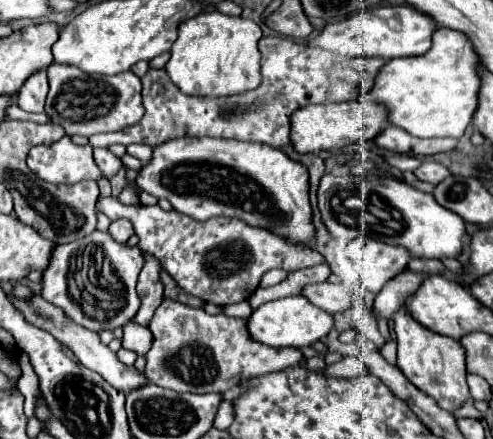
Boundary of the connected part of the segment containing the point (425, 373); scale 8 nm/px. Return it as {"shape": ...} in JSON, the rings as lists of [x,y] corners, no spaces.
{"shape":[[[405,307],[395,315],[395,333],[397,333],[397,367],[401,367],[403,375],[417,389],[433,397],[437,405],[449,413],[463,407],[471,399],[469,387],[465,381],[465,375],[467,375],[465,351],[459,345],[459,341],[425,329],[423,325],[419,325],[415,319],[409,317]]]}

